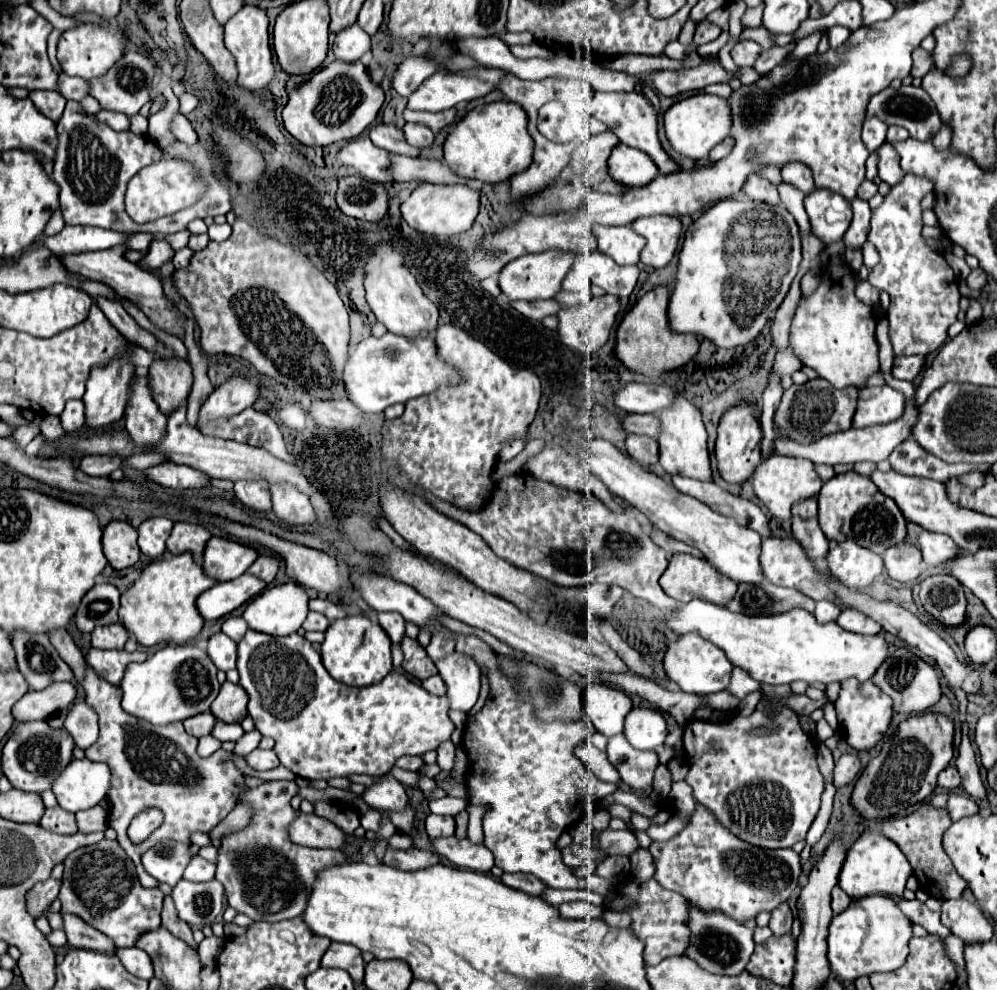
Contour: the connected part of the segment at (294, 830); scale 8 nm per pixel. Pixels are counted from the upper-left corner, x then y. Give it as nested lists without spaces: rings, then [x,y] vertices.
[[[299,813],[299,817],[291,823],[289,831],[293,843],[315,849],[329,849],[329,847],[339,849],[345,845],[345,837],[347,837],[335,823],[313,813],[311,815]]]

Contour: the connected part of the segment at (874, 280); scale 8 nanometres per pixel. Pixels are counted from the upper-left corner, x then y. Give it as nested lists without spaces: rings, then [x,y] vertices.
[[[905,175],[901,183],[893,185],[891,191],[885,195],[883,203],[873,209],[871,213],[871,231],[869,231],[869,241],[877,247],[881,261],[873,267],[869,273],[867,281],[875,285],[877,289],[883,289],[891,297],[891,305],[887,309],[887,319],[911,319],[911,355],[927,355],[939,349],[947,341],[947,329],[957,321],[959,313],[959,287],[953,269],[947,265],[945,257],[939,251],[933,251],[925,245],[925,239],[921,237],[921,199],[933,191],[931,181],[927,177],[915,177],[915,175]]]

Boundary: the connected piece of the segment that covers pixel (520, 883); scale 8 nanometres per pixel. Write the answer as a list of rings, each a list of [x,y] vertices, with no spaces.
[[[503,873],[501,881],[511,887],[511,889],[519,889],[523,893],[529,895],[543,895],[547,885],[543,885],[543,881],[539,881],[537,877],[531,877],[527,873]]]

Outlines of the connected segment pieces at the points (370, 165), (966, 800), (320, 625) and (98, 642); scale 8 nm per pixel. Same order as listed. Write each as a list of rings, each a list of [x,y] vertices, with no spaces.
[[[353,139],[337,153],[339,165],[347,165],[359,169],[361,177],[373,183],[389,183],[391,177],[391,159],[385,149],[379,149],[371,143],[371,139]]]
[[[951,793],[949,797],[949,803],[947,803],[947,811],[951,815],[953,821],[959,821],[963,817],[969,817],[969,815],[975,815],[979,811],[975,799],[967,797],[967,795],[957,795],[957,793]]]
[[[309,611],[303,623],[305,631],[325,631],[327,627],[329,627],[329,619],[323,613],[315,613],[315,611]]]
[[[121,623],[107,625],[107,627],[97,627],[91,633],[91,645],[95,649],[123,649],[129,633]]]

